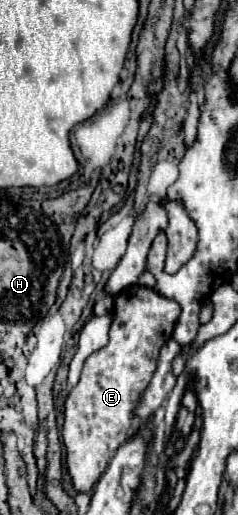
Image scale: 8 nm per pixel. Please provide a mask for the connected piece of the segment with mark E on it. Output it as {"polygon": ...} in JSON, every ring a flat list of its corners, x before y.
{"polygon":[[133,285,117,295,109,343,85,361,81,379,65,401,61,437,67,449,67,469,77,491,89,491,97,483,117,447,127,439,133,411,149,387,159,349,171,339,179,315,181,307,151,287]]}

